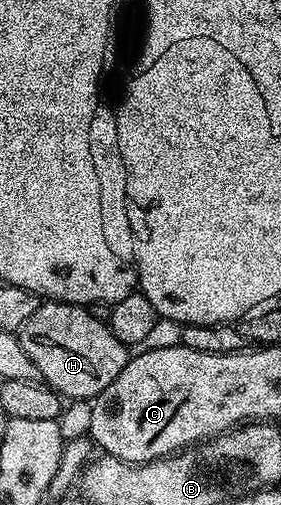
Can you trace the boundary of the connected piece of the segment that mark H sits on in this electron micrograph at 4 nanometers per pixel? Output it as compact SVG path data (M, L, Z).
M40 302L37 313L33 313L29 321L25 321L25 325L17 334L25 353L29 353L30 359L37 364L37 369L41 369L43 382L71 401L94 400L105 388L113 385L113 377L117 377L117 373L125 369L129 358L128 344L117 341L108 324L93 317L86 306L78 303Z

